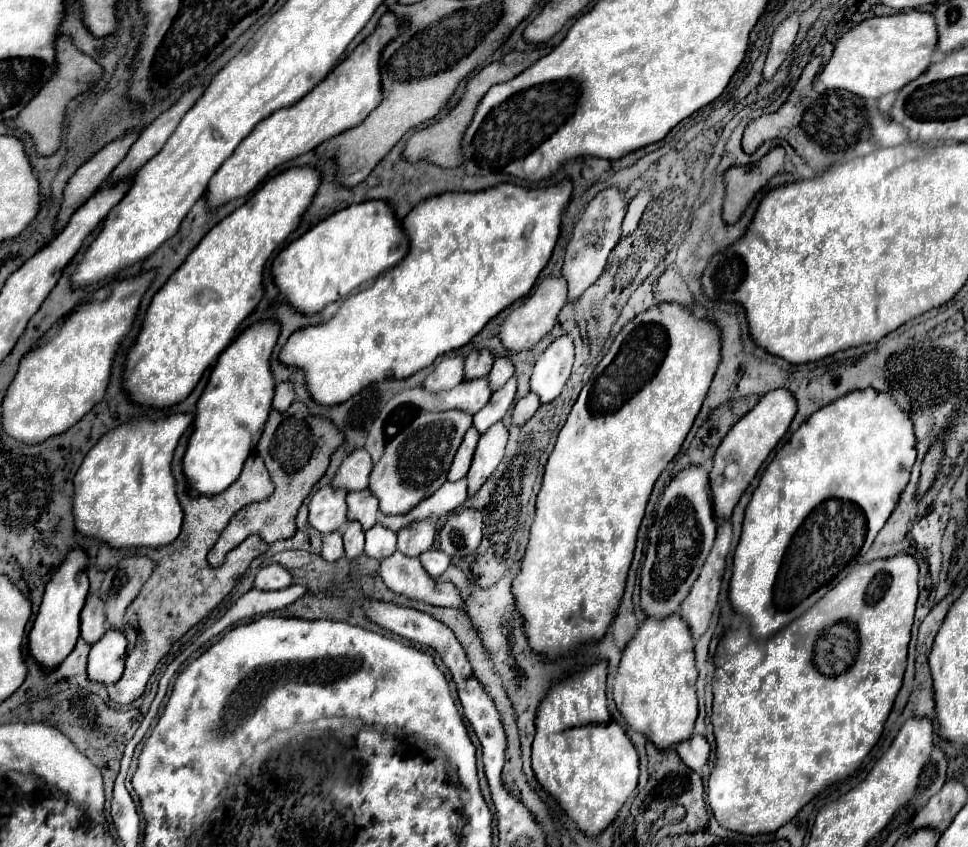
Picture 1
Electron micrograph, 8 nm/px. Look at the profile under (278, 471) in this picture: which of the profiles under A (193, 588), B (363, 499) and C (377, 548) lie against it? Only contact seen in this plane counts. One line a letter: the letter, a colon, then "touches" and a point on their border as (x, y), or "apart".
A: touches (238, 511)
B: apart
C: apart

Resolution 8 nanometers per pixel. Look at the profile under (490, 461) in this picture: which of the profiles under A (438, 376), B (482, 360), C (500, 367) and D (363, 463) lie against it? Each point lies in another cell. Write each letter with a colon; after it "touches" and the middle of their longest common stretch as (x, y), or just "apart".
A: apart
B: apart
C: apart
D: apart

